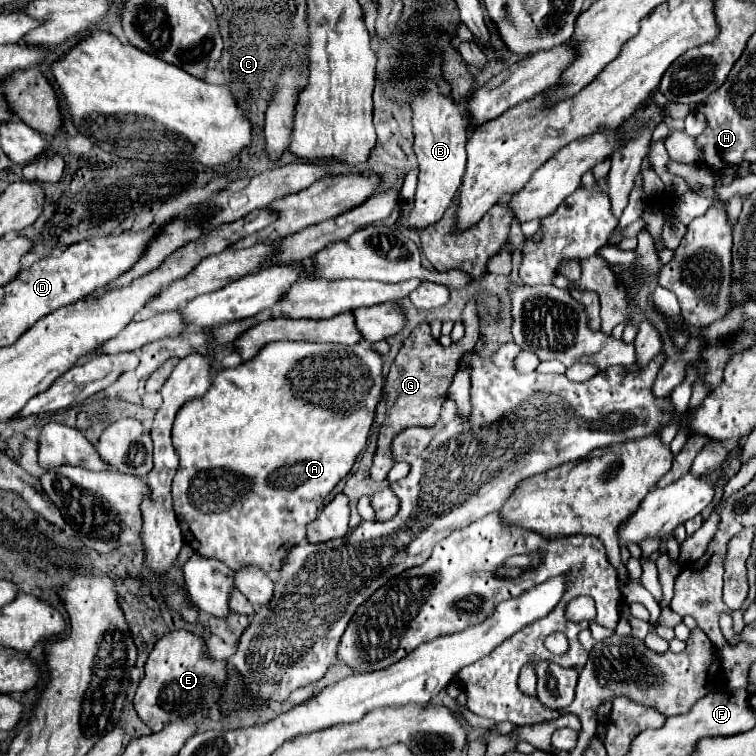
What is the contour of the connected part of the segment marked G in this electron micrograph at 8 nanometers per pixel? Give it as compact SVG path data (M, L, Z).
M470 301L462 313L464 319L464 327L466 327L466 335L464 339L453 342L449 347L444 347L430 335L430 325L422 323L418 325L412 335L404 341L402 349L398 351L398 355L394 357L392 365L390 365L390 373L386 377L386 421L380 427L380 435L378 435L378 449L374 455L374 465L370 469L370 477L374 481L384 481L388 471L394 465L394 457L392 457L392 439L408 429L408 427L430 427L434 425L434 421L438 419L440 407L446 399L448 387L452 383L454 373L458 371L458 357L462 357L462 353L474 349L476 341L478 341L478 315L476 315L476 303Z

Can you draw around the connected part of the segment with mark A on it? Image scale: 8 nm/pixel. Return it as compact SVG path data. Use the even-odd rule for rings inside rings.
M280 341L280 343L266 345L254 359L244 361L238 367L218 371L212 379L210 389L202 397L194 397L180 407L180 411L176 413L174 429L172 429L172 443L174 443L174 449L180 457L178 471L176 471L174 481L172 481L172 501L174 501L174 511L178 517L178 523L180 523L182 533L184 533L184 541L196 553L202 553L204 557L218 559L236 571L240 571L246 565L260 567L264 573L278 571L282 567L284 559L288 557L290 549L306 539L306 525L316 519L318 509L324 503L326 495L336 487L336 483L340 479L344 479L348 475L348 471L354 465L354 459L364 449L382 387L384 387L382 359L366 343L344 347L344 345Z

